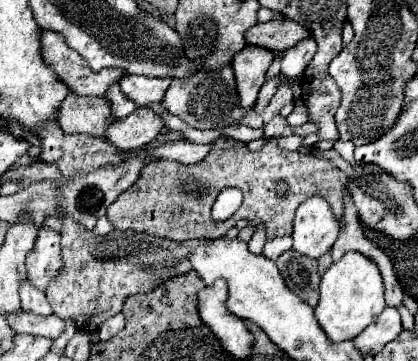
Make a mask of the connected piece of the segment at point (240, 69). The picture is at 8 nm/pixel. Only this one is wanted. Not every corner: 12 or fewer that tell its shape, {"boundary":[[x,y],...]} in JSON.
{"boundary":[[246,46],[232,60],[240,106],[254,108],[274,56]]}

